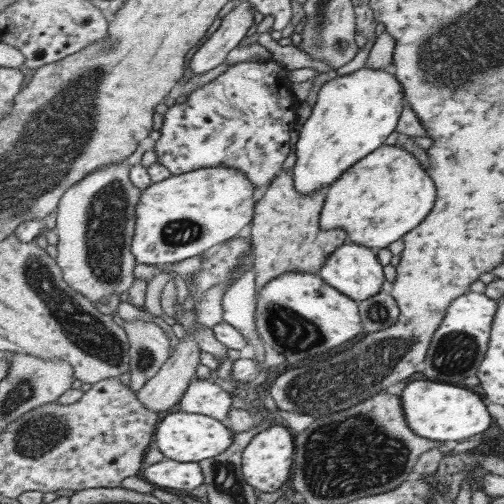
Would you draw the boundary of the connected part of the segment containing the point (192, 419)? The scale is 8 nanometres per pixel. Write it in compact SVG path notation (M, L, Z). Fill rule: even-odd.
M179 410L168 413L163 418L157 426L157 434L153 436L153 443L167 459L183 463L199 463L201 460L223 455L223 452L234 444L234 434L235 432L225 428L221 421L214 417Z

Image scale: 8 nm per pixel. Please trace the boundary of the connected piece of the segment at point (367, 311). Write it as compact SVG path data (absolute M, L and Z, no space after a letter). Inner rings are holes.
M386 291L357 302L363 331L372 333L391 326L397 320L399 309L395 299Z

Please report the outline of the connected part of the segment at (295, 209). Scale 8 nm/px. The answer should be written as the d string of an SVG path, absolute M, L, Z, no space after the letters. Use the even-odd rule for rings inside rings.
M293 169L281 171L266 190L254 211L251 238L254 244L257 294L267 283L287 272L316 273L339 246L346 242L343 229L323 230L320 217L327 186L314 194L300 193L295 188Z

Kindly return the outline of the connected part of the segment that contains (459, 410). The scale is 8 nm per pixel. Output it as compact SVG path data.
M415 380L401 390L401 408L405 425L423 439L447 442L463 440L483 433L489 427L491 416L487 414L479 396L465 386L443 384L439 381Z

